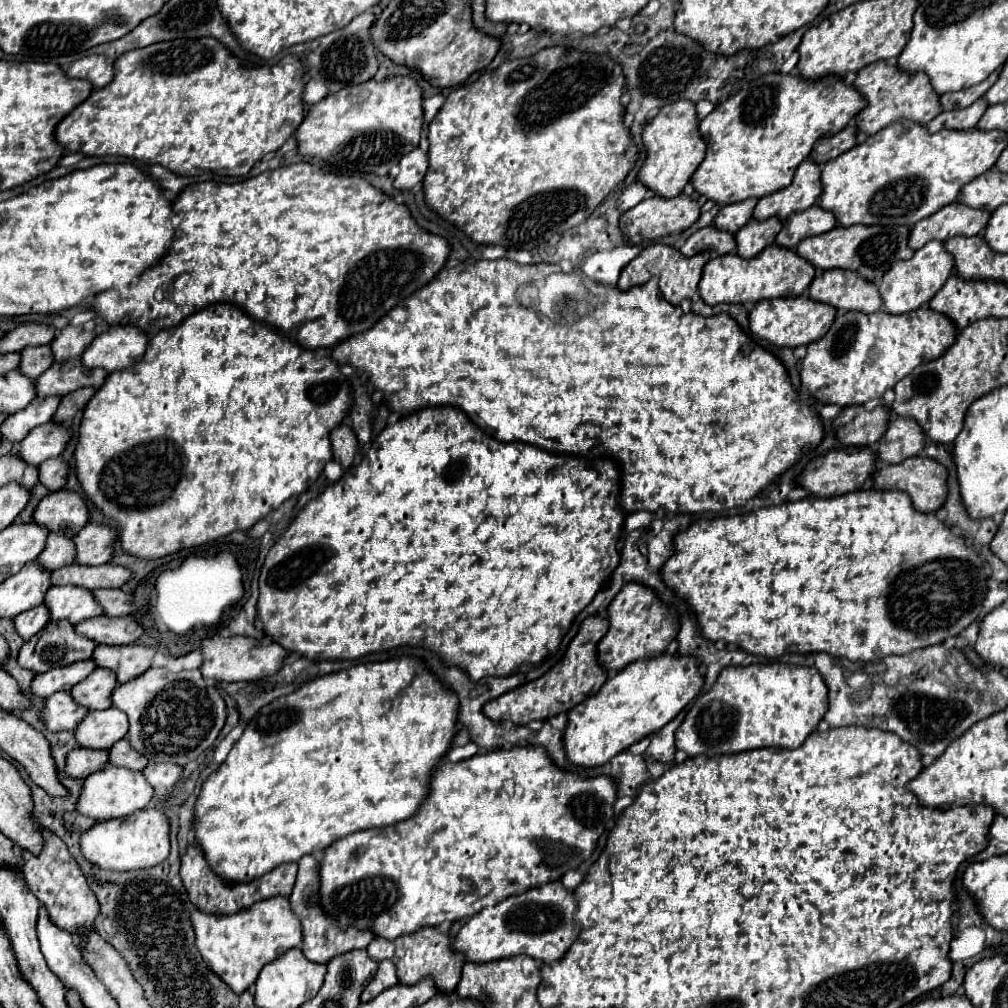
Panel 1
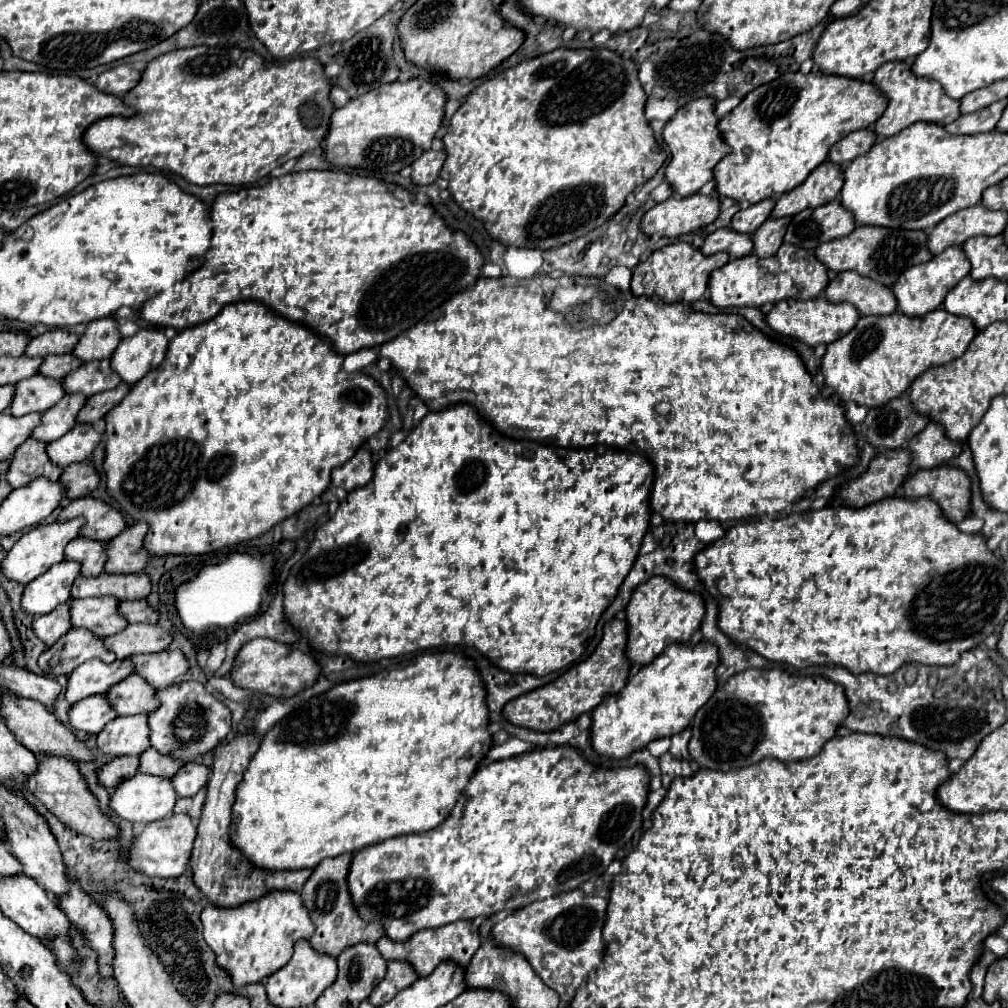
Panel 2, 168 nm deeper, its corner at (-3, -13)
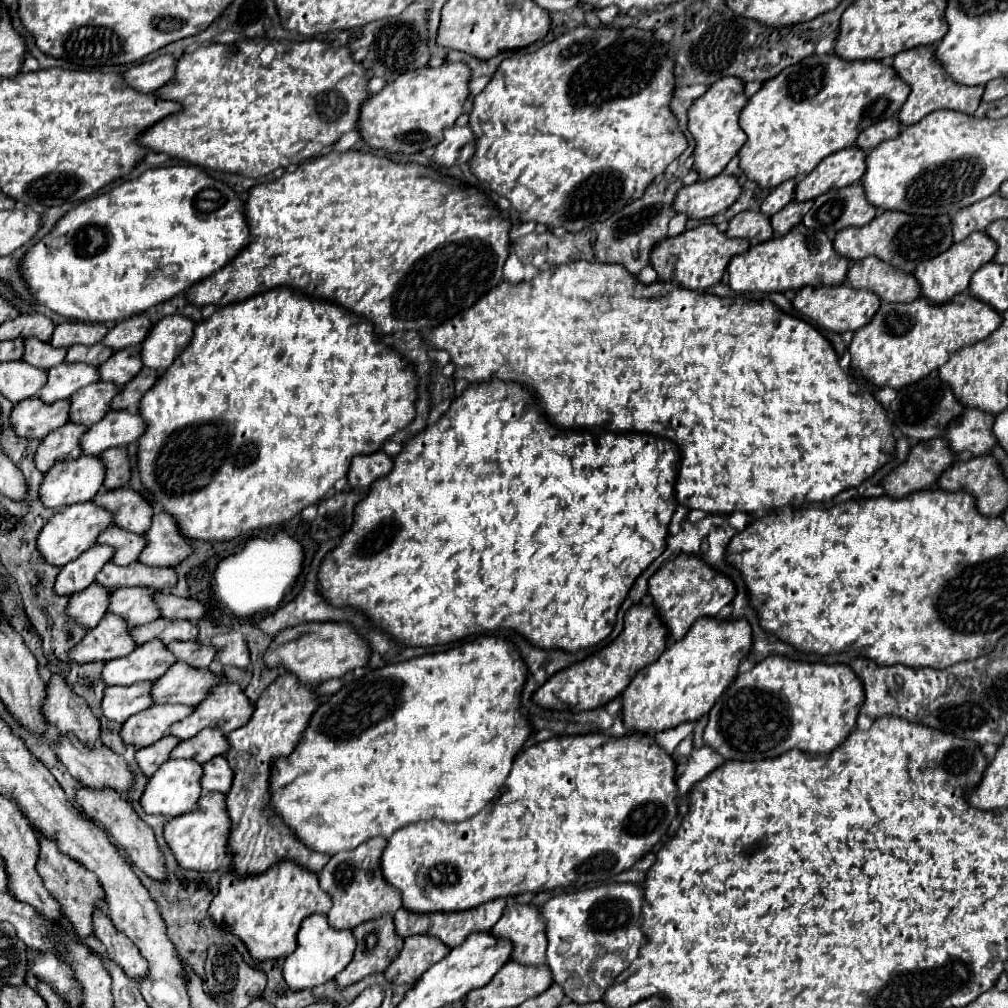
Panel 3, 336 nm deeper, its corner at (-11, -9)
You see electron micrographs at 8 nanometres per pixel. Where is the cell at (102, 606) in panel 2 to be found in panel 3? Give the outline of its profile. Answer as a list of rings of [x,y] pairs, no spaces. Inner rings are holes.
[[[117,588],[117,590],[111,590],[107,612],[121,616],[131,628],[159,618],[157,606],[153,604],[153,590],[151,588]]]

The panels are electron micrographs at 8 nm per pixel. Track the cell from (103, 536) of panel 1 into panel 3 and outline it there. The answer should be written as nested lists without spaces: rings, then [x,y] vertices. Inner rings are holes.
[[[165,512],[153,516],[151,528],[143,536],[147,544],[137,562],[145,566],[175,566],[191,554],[189,542],[179,534],[175,520]]]

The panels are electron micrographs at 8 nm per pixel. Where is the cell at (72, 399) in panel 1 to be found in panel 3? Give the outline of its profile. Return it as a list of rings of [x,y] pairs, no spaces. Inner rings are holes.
[[[143,368],[129,384],[125,384],[119,394],[111,400],[111,410],[125,410],[125,412],[137,412],[141,396],[155,384],[157,372]]]

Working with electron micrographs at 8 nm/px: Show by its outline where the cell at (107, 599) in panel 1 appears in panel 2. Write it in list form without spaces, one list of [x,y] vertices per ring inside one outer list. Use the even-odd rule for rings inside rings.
[[[135,600],[135,602],[121,602],[119,612],[127,616],[129,624],[145,622],[145,624],[157,624],[159,622],[159,612],[153,610],[147,600]]]

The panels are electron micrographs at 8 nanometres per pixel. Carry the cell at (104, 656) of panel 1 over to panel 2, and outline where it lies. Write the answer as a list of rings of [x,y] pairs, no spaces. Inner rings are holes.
[[[163,650],[155,654],[131,656],[137,674],[143,676],[151,686],[163,690],[169,684],[175,684],[189,670],[189,660],[181,650]]]

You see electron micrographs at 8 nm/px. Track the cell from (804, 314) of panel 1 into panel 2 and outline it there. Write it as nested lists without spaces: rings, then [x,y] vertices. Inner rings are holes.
[[[823,296],[811,298],[811,300],[797,300],[797,298],[789,298],[789,300],[781,300],[779,304],[775,304],[771,308],[771,312],[767,314],[767,322],[769,326],[779,334],[779,336],[789,336],[789,338],[797,338],[809,346],[817,346],[817,344],[831,344],[833,340],[845,336],[859,320],[859,312],[857,308],[853,308],[853,304],[833,304],[829,300],[825,300]]]

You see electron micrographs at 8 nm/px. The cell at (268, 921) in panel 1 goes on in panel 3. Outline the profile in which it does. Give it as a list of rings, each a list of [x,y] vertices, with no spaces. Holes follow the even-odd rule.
[[[281,862],[269,868],[261,876],[249,876],[237,880],[233,872],[223,874],[219,892],[209,906],[209,916],[217,926],[229,928],[247,946],[255,962],[283,960],[297,948],[297,932],[301,922],[311,914],[327,914],[331,898],[321,892],[317,874],[307,874],[303,868],[291,862]]]

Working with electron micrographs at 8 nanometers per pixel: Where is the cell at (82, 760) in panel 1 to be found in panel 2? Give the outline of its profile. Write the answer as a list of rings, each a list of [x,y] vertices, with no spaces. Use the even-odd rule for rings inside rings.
[[[121,756],[111,760],[107,766],[103,766],[97,772],[97,778],[101,784],[105,784],[107,788],[115,788],[119,786],[123,780],[135,776],[139,770],[139,758],[137,756]]]

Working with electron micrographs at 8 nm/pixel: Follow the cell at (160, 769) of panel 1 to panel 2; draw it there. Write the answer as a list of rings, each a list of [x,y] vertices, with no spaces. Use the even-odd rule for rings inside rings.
[[[201,762],[185,764],[181,768],[181,772],[177,772],[175,778],[171,778],[175,792],[179,796],[195,796],[203,786],[207,786],[209,772],[211,772],[211,768],[201,764]]]

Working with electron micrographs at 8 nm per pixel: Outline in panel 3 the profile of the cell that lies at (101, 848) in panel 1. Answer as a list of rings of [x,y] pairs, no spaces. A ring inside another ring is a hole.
[[[207,792],[197,802],[197,808],[175,816],[165,822],[165,842],[171,848],[177,864],[185,870],[197,872],[215,872],[225,870],[231,862],[227,856],[227,836],[229,836],[229,818],[225,810],[225,796],[221,792]]]

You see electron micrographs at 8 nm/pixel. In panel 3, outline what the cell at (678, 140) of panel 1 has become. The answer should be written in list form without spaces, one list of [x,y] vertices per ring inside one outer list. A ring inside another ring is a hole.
[[[721,78],[717,80],[701,98],[697,98],[689,112],[687,112],[687,128],[691,136],[695,138],[695,172],[699,174],[699,180],[707,180],[713,176],[719,176],[731,158],[737,156],[739,148],[745,144],[747,134],[739,126],[739,112],[747,104],[747,98],[743,94],[743,82],[737,78]]]

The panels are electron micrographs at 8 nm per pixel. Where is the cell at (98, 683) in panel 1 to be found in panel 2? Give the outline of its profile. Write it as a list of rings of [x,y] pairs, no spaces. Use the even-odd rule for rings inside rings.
[[[133,674],[125,678],[121,684],[115,684],[105,696],[109,698],[119,716],[129,716],[153,712],[159,706],[155,694],[157,690],[151,684],[147,684],[147,680],[143,680],[139,674]]]

